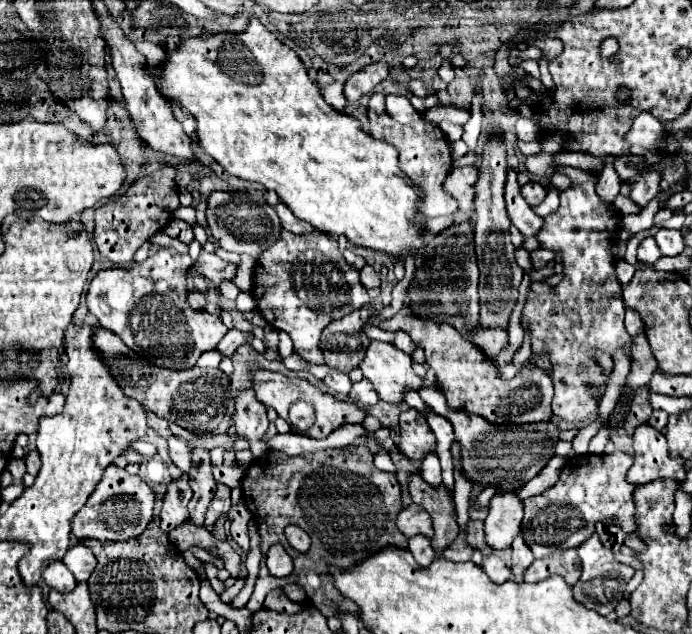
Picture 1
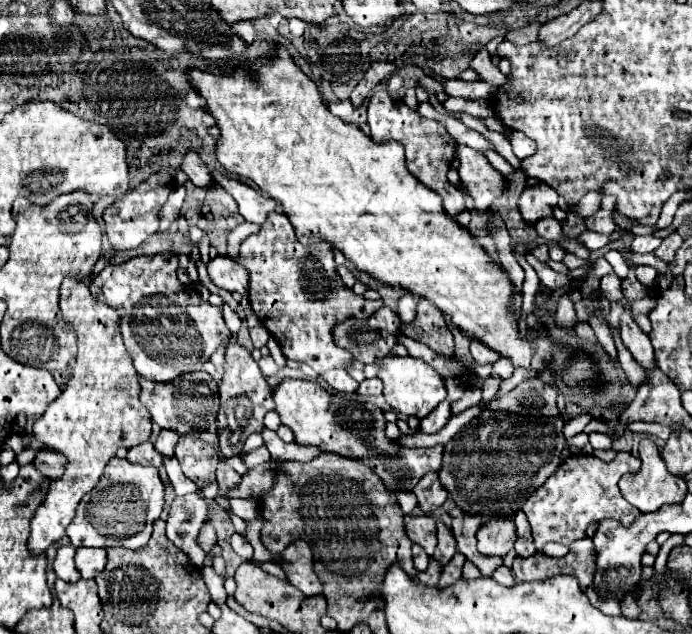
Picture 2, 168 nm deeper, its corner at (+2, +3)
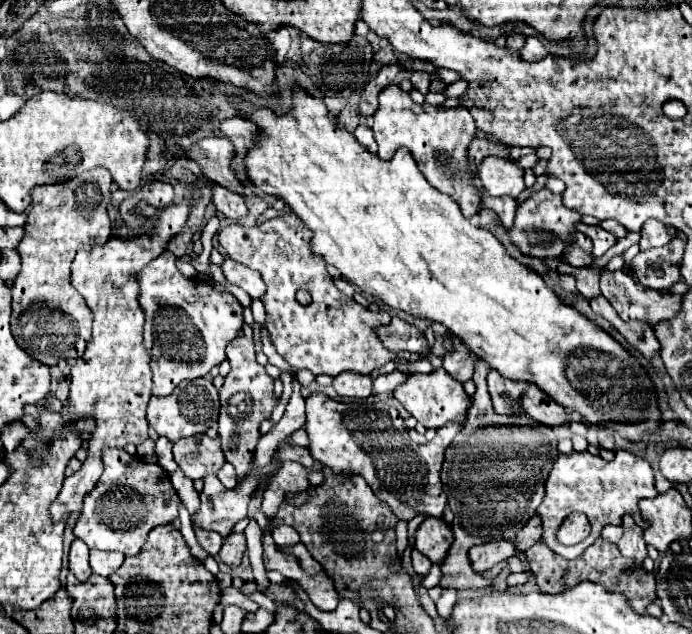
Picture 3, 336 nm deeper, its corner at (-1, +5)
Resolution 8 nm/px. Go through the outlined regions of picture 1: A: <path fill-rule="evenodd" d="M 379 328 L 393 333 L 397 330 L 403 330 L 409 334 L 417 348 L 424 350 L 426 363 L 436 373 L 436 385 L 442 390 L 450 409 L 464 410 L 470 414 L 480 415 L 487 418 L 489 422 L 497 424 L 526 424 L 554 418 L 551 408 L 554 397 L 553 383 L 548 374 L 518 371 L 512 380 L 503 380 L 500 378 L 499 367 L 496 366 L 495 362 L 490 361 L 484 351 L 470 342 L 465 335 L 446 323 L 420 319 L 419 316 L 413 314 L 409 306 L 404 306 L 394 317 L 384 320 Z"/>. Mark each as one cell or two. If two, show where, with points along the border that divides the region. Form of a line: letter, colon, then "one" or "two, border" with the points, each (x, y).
A: one

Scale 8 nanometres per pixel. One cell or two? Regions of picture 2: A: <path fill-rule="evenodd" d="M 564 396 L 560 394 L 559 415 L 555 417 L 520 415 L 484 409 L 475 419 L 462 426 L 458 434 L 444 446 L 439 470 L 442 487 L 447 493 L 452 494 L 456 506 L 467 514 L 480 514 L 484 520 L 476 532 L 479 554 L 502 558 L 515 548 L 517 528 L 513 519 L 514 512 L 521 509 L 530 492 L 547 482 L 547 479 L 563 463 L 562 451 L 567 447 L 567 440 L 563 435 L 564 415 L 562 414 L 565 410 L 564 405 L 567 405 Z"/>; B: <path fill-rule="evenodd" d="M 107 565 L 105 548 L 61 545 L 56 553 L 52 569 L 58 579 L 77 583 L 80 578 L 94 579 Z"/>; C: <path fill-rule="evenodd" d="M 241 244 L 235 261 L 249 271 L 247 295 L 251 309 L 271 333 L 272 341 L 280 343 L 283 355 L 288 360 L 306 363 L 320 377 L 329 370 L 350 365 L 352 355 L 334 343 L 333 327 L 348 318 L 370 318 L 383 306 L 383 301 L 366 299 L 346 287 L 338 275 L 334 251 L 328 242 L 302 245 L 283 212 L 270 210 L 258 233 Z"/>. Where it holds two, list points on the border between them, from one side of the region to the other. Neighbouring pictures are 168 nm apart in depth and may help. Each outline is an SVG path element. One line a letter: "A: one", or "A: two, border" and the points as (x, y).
A: two, border (512, 516), (494, 514), (484, 521)
B: two, border (75, 548), (73, 560), (75, 568), (81, 577)
C: one

